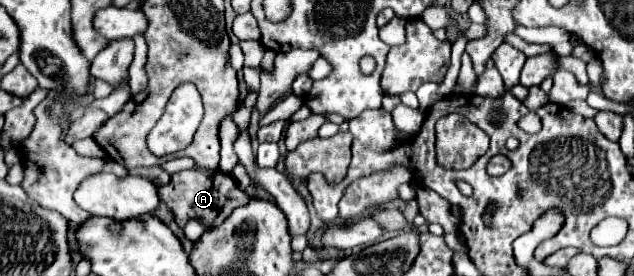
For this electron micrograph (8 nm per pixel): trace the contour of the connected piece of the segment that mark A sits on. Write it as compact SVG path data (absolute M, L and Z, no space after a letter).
M183 170L171 176L171 180L163 186L159 186L159 200L167 204L167 208L173 212L175 222L179 228L185 228L189 220L197 220L205 226L205 230L211 230L223 222L237 206L243 206L251 200L247 192L239 188L239 184L229 176L221 172L209 172L209 170Z

